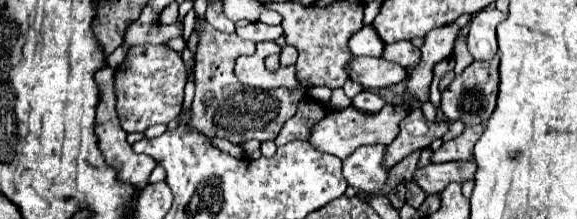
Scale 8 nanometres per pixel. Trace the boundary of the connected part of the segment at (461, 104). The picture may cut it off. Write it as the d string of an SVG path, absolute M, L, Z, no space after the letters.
M499 56L487 62L473 62L469 64L461 76L457 76L449 88L441 94L441 110L447 120L461 120L465 126L483 124L495 108L497 100L497 68L499 68Z

